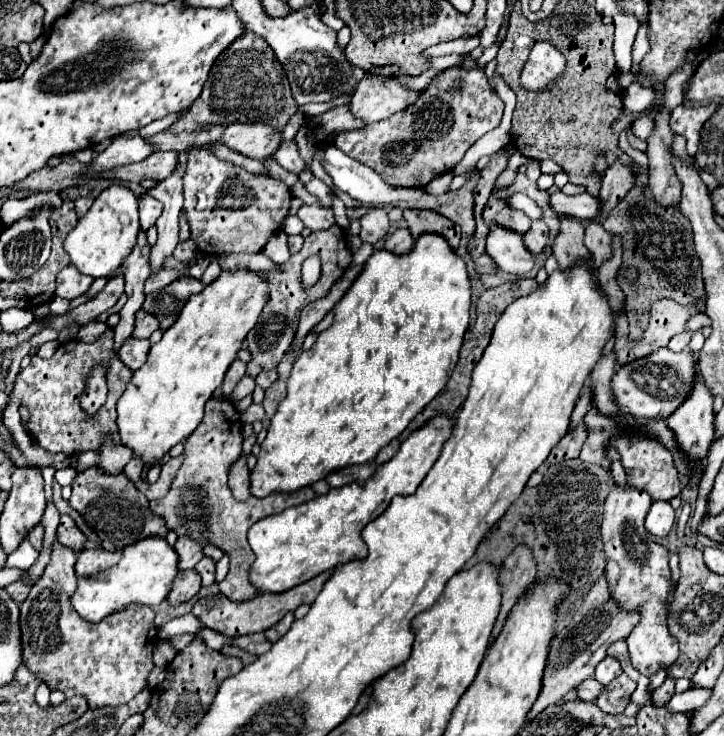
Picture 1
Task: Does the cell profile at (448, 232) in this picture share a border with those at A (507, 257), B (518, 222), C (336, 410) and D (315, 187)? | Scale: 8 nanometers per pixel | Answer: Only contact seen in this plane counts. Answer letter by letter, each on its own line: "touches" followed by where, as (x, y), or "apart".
A: apart
B: apart
C: touches (437, 235)
D: apart

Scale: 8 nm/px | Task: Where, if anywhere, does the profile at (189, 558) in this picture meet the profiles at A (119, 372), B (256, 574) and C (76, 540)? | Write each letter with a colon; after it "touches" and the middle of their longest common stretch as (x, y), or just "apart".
A: apart
B: apart
C: apart

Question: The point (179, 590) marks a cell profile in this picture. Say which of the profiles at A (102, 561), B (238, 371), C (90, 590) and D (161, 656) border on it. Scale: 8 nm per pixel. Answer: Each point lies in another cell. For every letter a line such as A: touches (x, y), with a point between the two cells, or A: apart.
A: apart
B: apart
C: touches (170, 585)
D: apart

